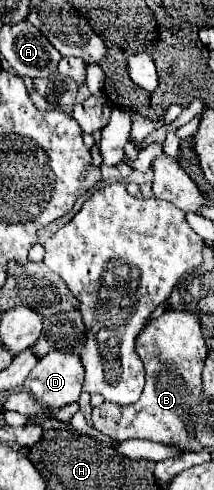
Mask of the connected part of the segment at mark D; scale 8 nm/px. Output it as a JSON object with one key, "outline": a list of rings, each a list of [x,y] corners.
{"outline":[[[48,352],[30,370],[24,388],[46,408],[58,410],[66,404],[78,402],[84,382],[84,366],[78,354]]]}

